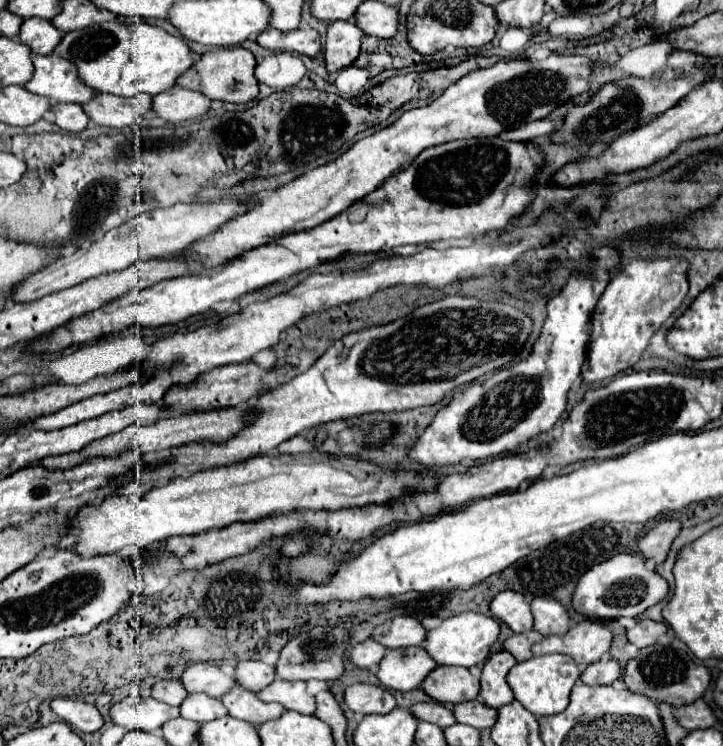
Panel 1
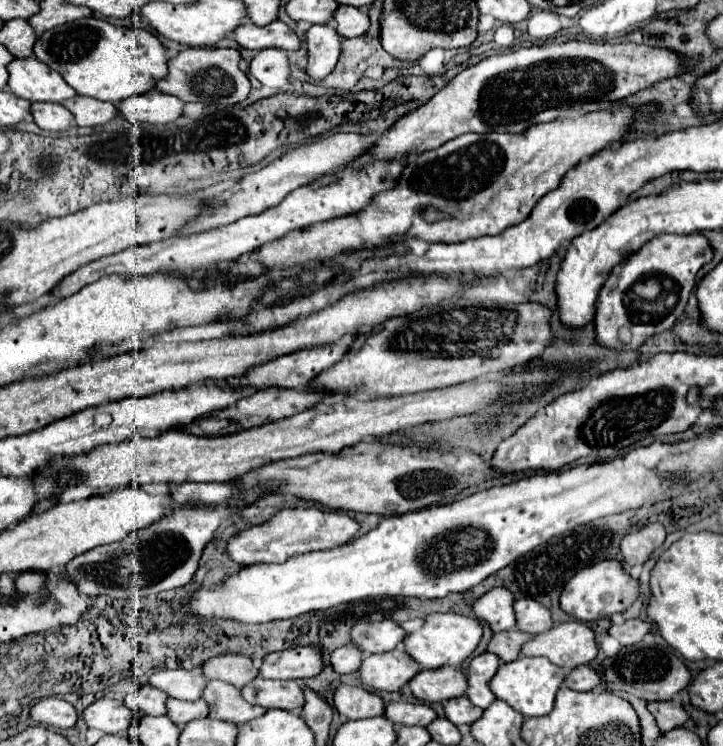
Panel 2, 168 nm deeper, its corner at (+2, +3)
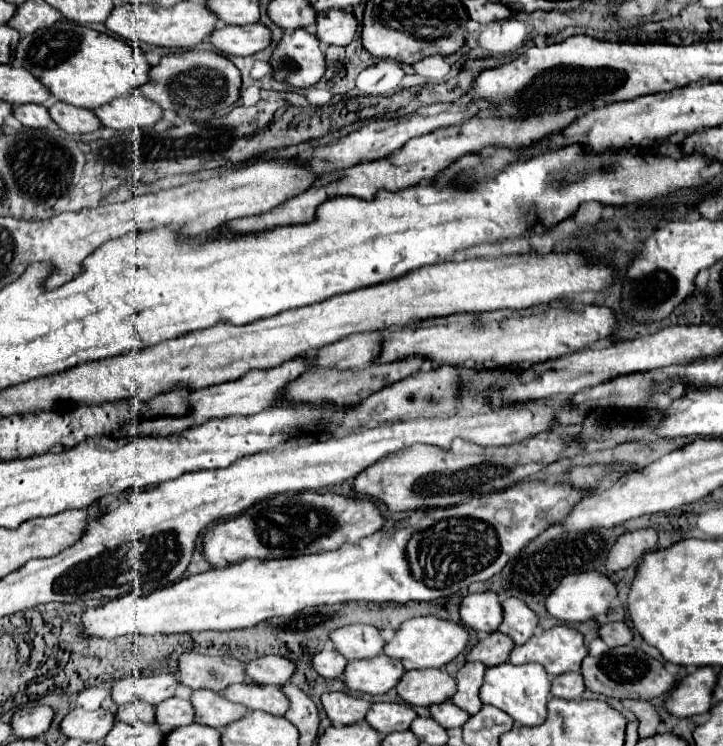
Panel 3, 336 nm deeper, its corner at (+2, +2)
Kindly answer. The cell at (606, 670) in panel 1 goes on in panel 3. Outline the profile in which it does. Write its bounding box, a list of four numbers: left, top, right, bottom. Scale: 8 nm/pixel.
[552,673,586,699]

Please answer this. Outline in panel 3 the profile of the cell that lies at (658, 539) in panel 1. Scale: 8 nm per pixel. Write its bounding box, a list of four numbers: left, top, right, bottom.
[606,529,658,571]

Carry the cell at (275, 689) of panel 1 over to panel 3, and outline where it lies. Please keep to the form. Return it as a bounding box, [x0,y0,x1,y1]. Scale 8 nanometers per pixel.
[224,683,290,715]

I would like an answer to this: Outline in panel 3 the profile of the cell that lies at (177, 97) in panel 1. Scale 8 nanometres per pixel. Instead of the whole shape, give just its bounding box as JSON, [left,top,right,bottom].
[94,93,162,131]

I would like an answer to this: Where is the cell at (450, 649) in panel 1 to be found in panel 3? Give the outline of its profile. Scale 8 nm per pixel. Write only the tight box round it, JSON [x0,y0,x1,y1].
[384,617,470,669]

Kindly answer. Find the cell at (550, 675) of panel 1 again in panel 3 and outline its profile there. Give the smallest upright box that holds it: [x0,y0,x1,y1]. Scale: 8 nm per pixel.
[480,663,552,727]

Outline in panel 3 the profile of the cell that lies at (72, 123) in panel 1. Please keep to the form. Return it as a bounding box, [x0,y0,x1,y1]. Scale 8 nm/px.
[14,105,52,129]

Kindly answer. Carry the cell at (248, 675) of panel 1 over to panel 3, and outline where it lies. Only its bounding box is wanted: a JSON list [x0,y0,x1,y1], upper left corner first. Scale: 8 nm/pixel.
[180,653,246,691]

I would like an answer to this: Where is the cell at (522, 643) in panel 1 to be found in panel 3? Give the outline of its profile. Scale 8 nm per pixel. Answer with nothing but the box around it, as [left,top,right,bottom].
[466,631,516,667]

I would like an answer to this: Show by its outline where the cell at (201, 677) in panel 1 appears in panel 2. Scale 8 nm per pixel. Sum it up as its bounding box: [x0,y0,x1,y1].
[148,670,206,700]

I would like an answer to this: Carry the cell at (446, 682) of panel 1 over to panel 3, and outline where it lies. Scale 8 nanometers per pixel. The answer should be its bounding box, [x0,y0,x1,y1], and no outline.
[396,669,456,705]

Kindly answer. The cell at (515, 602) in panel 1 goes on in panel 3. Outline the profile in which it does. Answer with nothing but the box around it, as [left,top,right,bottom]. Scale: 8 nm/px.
[460,591,504,633]

